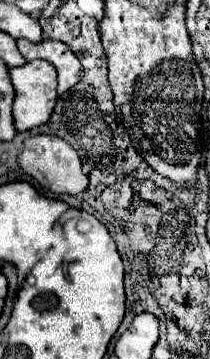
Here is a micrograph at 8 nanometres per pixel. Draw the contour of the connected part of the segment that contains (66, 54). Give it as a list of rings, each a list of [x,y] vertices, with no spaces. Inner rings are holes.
[[[17,39],[21,55],[31,61],[31,59],[45,59],[57,67],[59,73],[59,87],[57,93],[65,93],[71,89],[83,75],[81,63],[75,57],[75,53],[61,41],[57,39],[43,39],[41,43],[31,43],[27,39]]]

